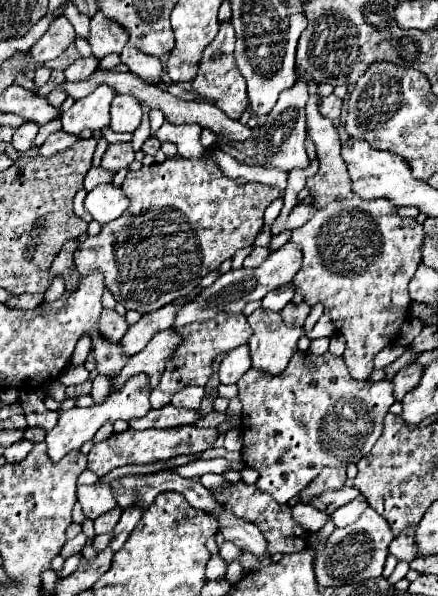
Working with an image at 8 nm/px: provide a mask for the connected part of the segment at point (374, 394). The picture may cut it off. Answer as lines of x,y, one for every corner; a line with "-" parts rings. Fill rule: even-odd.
297,351
289,361
287,369
279,375
267,375
259,369
249,369
239,381
239,399
243,403
243,461
259,471
257,487
269,493
275,501
287,503
293,499
305,485
309,485
321,469
357,463
365,457
383,429
383,417
389,407
395,403
391,381
355,381
343,361
343,357
335,357
329,351
325,355
311,355

